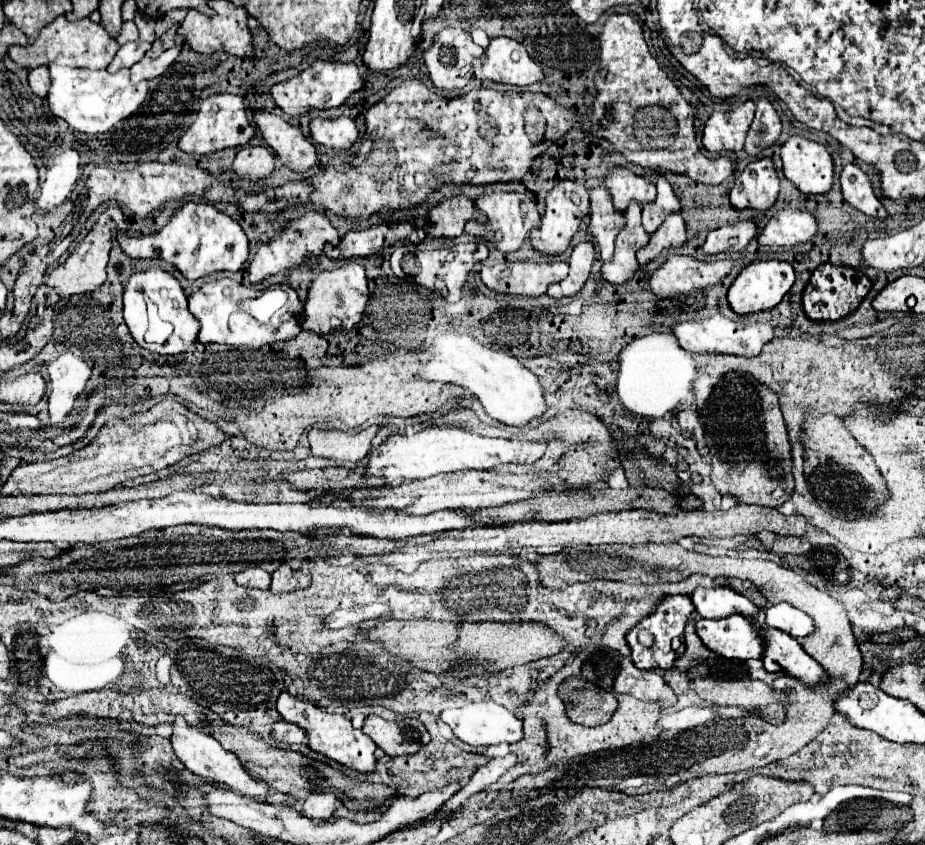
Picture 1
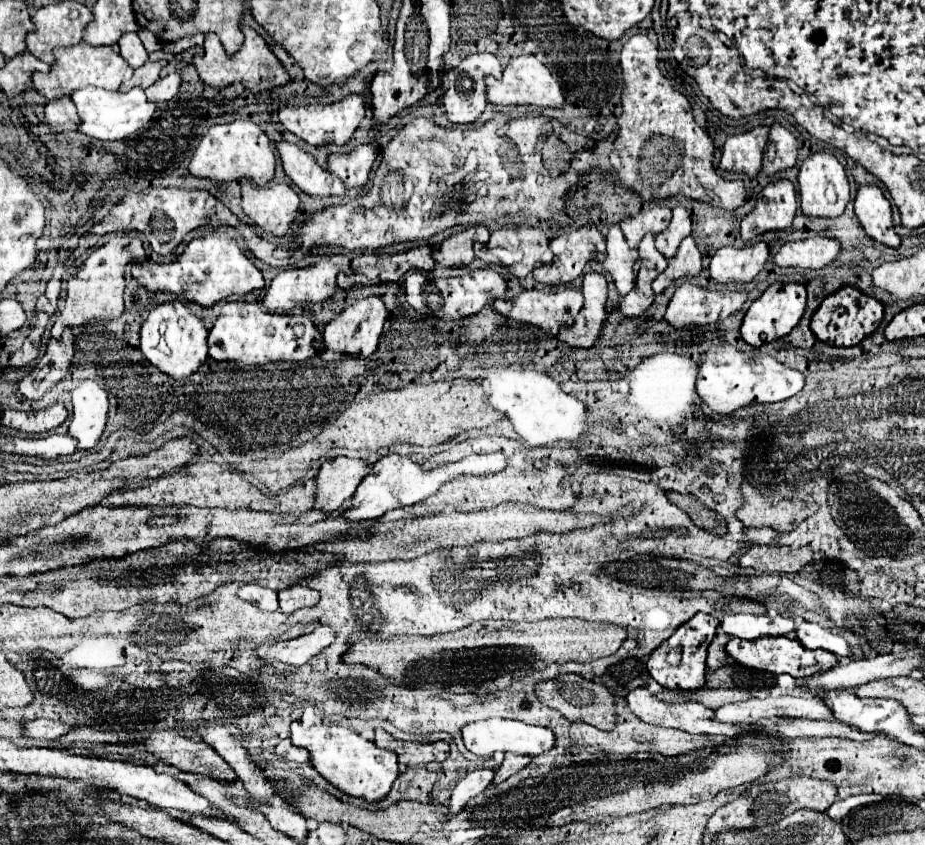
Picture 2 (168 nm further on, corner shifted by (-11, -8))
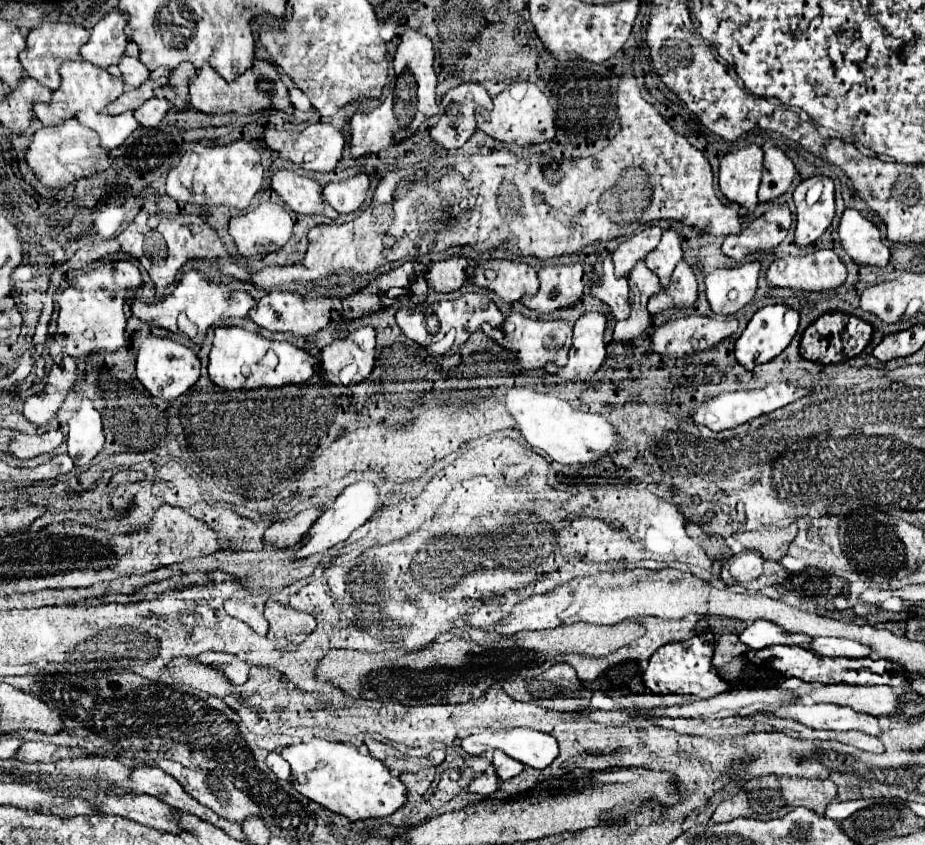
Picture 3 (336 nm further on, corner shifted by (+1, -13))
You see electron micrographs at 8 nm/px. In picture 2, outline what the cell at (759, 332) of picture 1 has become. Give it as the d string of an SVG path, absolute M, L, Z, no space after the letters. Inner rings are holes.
M713 345L699 367L697 393L719 415L731 415L753 403L777 403L797 395L805 387L805 375L781 365L771 355L753 355L737 351L733 345Z

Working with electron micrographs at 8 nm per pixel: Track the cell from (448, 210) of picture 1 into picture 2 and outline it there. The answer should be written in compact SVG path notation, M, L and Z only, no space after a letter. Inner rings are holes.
M471 227L465 229L459 235L453 235L451 239L443 241L437 249L433 249L433 259L437 263L441 263L443 267L451 269L451 267L467 267L473 259L473 243L479 241L479 237L487 235L489 231L485 227Z

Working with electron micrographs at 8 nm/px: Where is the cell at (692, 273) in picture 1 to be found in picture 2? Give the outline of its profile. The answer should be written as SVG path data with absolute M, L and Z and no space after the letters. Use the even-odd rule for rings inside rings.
M685 281L671 297L665 321L675 329L709 325L741 311L745 301L747 295L743 291L707 291L691 281Z

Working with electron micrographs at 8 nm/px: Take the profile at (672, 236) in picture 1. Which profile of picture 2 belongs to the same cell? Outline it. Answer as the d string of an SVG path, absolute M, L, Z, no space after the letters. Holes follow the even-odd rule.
M693 237L683 239L677 255L669 261L669 267L653 281L653 291L661 295L671 283L681 277L697 277L701 273L701 253L693 241Z

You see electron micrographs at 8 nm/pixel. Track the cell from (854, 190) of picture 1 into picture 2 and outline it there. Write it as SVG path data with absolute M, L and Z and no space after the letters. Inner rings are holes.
M873 185L859 187L855 199L855 215L865 229L865 233L887 247L899 247L899 235L893 229L891 221L891 205L883 197L881 189Z

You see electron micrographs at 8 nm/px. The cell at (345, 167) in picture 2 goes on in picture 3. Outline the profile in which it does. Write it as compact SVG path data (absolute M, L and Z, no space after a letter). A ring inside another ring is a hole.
M359 172L359 174L353 174L349 178L343 178L337 182L329 182L323 188L323 198L339 214L351 214L363 204L365 196L367 196L367 188L369 188L369 176Z

